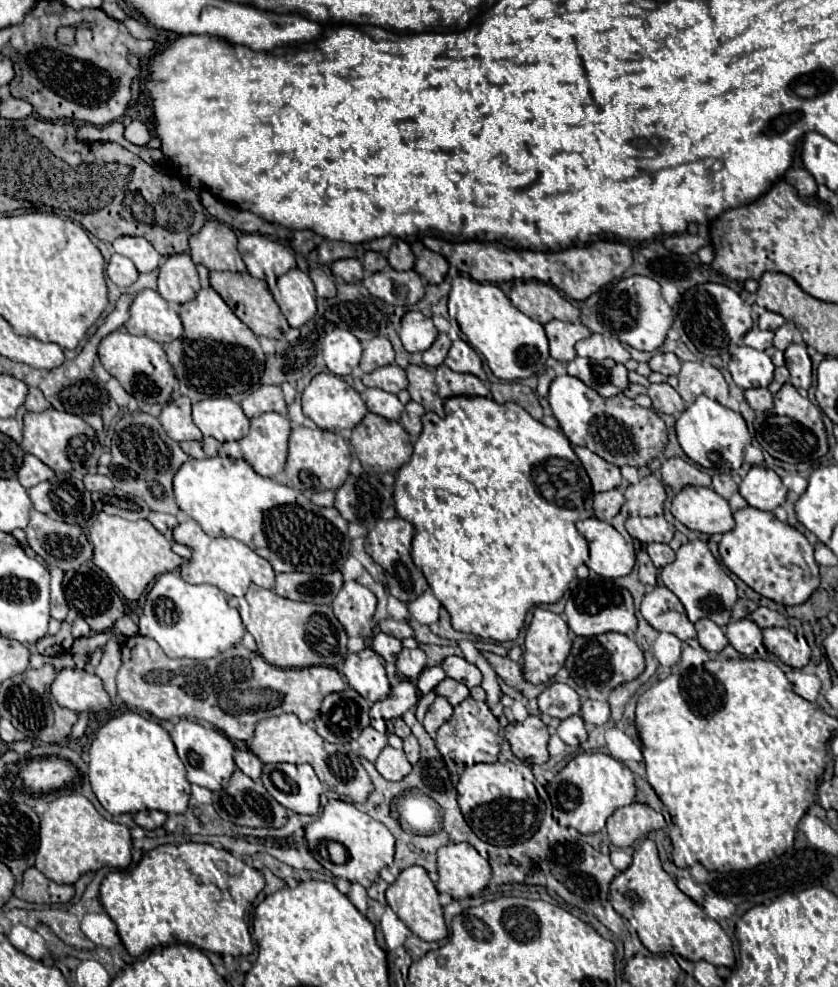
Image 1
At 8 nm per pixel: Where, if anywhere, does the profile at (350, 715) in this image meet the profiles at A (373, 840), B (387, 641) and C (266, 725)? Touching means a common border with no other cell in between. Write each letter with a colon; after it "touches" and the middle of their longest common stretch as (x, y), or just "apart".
A: apart
B: apart
C: touches (326, 739)

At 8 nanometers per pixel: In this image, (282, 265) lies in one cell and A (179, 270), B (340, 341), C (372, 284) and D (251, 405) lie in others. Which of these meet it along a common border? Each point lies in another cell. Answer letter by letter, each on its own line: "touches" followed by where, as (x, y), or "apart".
A: apart
B: apart
C: apart
D: apart

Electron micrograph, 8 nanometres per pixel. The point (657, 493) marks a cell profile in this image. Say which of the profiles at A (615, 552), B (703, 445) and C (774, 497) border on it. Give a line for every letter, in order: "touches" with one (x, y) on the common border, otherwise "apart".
A: apart
B: apart
C: apart

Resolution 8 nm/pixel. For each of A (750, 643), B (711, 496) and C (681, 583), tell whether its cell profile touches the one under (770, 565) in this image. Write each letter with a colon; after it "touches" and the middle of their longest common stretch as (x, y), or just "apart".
A: apart
B: touches (728, 531)
C: touches (724, 566)

